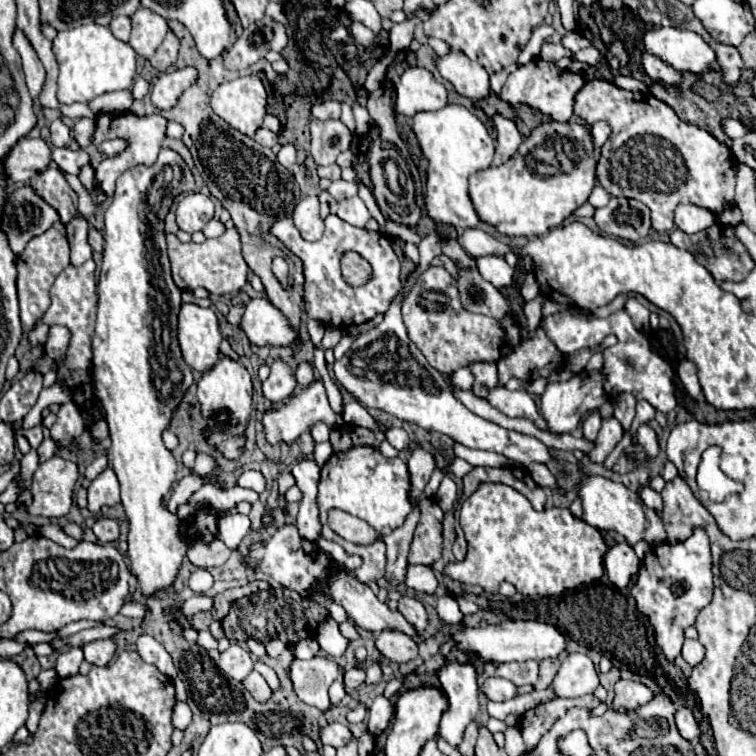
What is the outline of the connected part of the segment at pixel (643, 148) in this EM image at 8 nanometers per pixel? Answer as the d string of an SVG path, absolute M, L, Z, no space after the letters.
M595 78L595 80L589 80L577 92L573 114L579 116L585 126L593 126L597 120L605 120L609 124L611 134L601 148L601 158L597 160L597 180L611 196L623 194L625 198L641 200L651 210L651 226L659 234L665 234L675 228L673 210L681 202L701 206L711 212L723 212L725 208L733 206L735 162L733 162L731 150L719 140L715 140L707 130L683 122L673 112L673 108L669 108L665 102L657 100L655 96L629 92L629 90L617 88L615 84L607 80Z

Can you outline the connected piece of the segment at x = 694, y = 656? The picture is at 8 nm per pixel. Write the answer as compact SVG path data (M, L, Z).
M685 640L683 644L683 658L691 664L691 666L697 666L705 656L705 648L699 640Z

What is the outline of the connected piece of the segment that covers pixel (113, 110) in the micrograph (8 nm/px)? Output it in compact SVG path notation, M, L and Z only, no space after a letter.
M123 90L123 92L109 92L105 96L97 96L97 100L89 102L89 108L95 114L119 114L127 112L131 104L133 104L131 92Z

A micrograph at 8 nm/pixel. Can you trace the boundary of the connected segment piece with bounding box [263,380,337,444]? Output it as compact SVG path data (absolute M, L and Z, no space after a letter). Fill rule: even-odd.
M315 380L311 386L303 388L301 394L291 396L281 410L269 410L263 414L265 436L271 444L291 444L319 420L327 422L331 428L337 426L337 414L327 402L321 380Z

